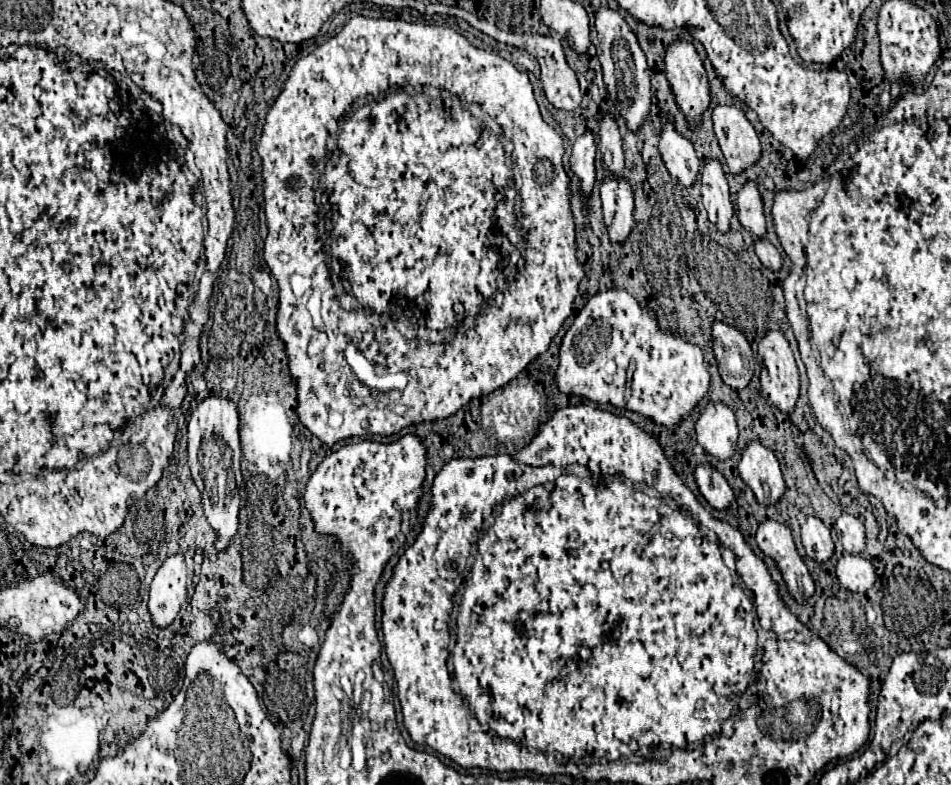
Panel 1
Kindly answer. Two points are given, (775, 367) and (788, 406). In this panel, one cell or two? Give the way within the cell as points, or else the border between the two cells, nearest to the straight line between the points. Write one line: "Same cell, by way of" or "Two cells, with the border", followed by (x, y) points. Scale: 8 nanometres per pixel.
Same cell, by way of (781, 398)

